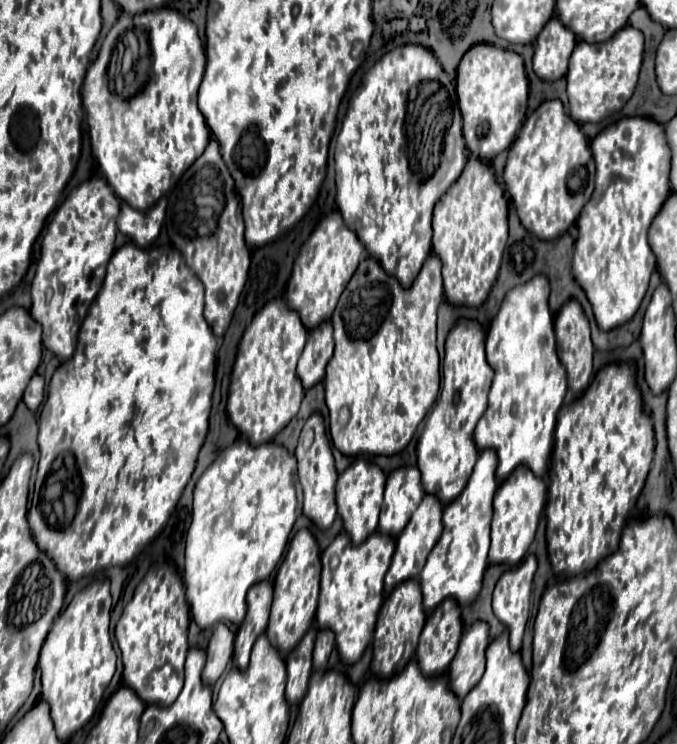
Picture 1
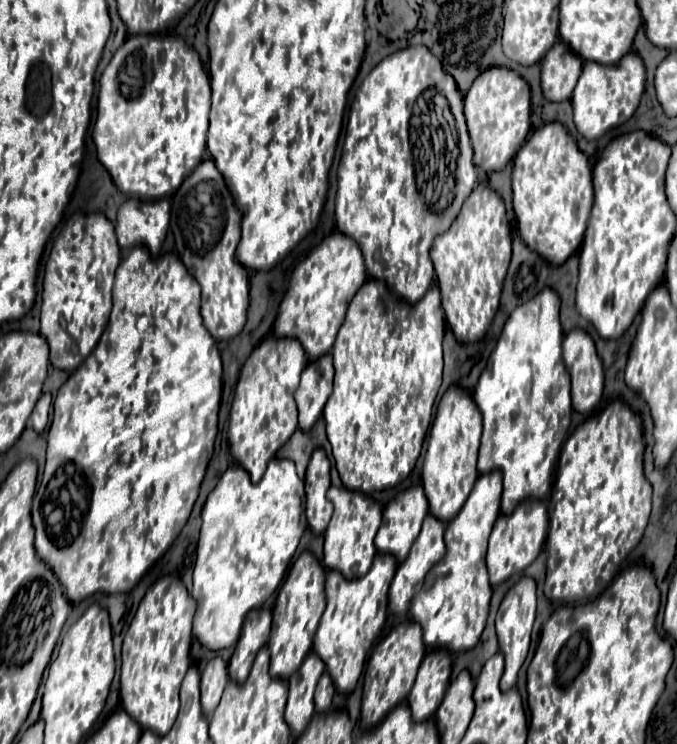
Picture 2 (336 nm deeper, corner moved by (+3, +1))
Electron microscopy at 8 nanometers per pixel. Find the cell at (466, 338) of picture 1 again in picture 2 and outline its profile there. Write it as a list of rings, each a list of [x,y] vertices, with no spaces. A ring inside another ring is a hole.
[[[449,387],[443,399],[439,401],[435,421],[429,431],[427,453],[423,463],[423,489],[427,493],[431,515],[439,521],[449,523],[467,501],[479,471],[477,471],[477,453],[479,453],[479,439],[481,439],[481,413],[473,403],[471,395],[459,387]]]

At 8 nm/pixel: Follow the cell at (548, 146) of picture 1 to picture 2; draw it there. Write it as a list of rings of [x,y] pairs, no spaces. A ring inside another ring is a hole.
[[[547,123],[539,127],[527,139],[523,149],[519,149],[513,161],[513,209],[521,239],[531,251],[539,253],[549,263],[563,265],[581,247],[591,207],[593,207],[593,183],[589,159],[579,151],[575,139],[565,131],[561,123]]]

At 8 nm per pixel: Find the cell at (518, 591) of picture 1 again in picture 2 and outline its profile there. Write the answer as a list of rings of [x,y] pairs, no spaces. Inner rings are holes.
[[[523,577],[519,583],[515,583],[497,613],[497,639],[499,639],[499,651],[505,657],[505,673],[501,677],[501,689],[509,691],[515,687],[517,683],[517,673],[529,653],[529,641],[531,641],[531,629],[533,629],[533,621],[535,621],[535,603],[537,603],[537,595],[535,595],[535,581],[531,577]]]

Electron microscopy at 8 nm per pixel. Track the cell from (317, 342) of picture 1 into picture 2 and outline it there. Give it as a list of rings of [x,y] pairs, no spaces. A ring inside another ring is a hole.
[[[323,355],[321,359],[311,361],[305,367],[301,383],[295,391],[301,431],[307,433],[315,425],[331,393],[333,393],[333,361],[331,355]]]

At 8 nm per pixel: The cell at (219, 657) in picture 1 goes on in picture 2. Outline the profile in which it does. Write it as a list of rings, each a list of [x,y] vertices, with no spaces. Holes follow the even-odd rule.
[[[215,657],[207,663],[201,675],[201,711],[207,719],[213,717],[225,685],[227,685],[227,663],[221,657]]]

